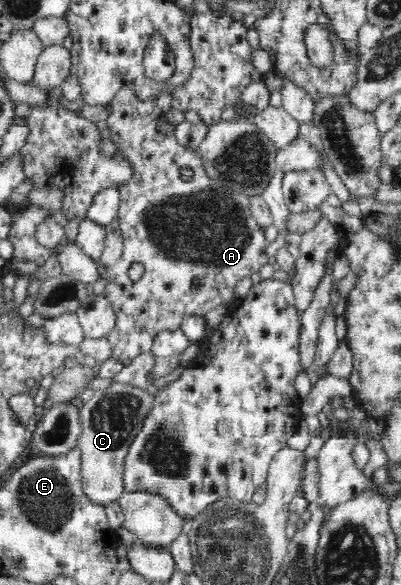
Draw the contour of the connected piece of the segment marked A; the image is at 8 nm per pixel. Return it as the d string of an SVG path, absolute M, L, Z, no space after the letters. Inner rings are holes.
M121 87L110 102L106 120L106 128L109 128L117 154L130 164L130 177L115 186L120 194L116 228L122 236L124 249L116 264L106 268L107 284L103 293L116 317L115 329L107 338L113 346L112 357L129 366L137 356L152 351L153 340L161 330L180 329L186 317L204 317L220 304L230 305L239 280L259 272L267 264L265 249L268 243L264 226L257 224L252 215L250 197L220 186L218 181L207 175L198 151L177 141L176 126L169 124L165 112L157 106L157 97L143 100L137 96L135 89ZM183 170L191 172L189 180L181 178ZM134 263L141 263L144 268L137 281L128 274ZM195 278L203 282L195 285Z

